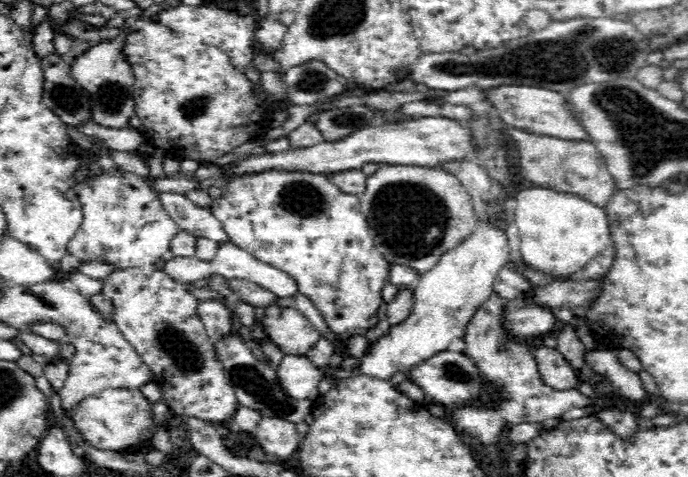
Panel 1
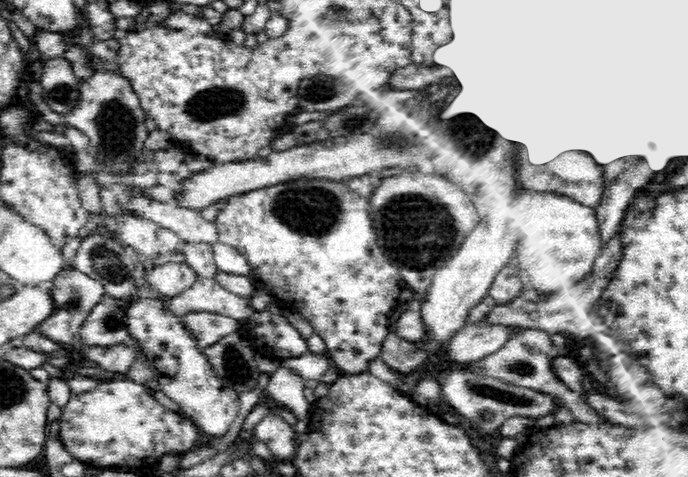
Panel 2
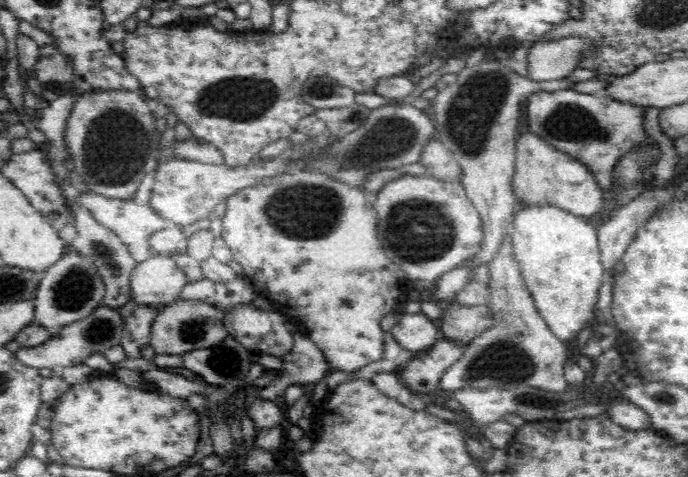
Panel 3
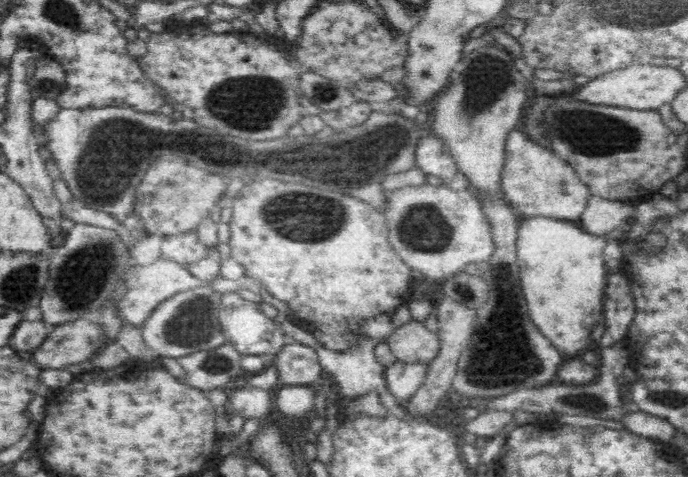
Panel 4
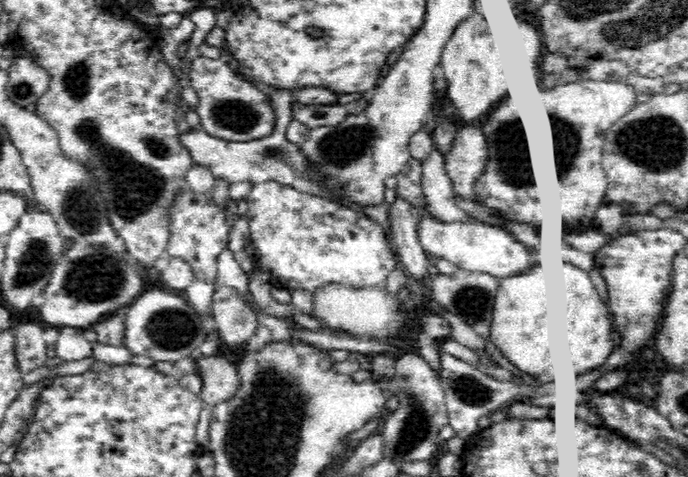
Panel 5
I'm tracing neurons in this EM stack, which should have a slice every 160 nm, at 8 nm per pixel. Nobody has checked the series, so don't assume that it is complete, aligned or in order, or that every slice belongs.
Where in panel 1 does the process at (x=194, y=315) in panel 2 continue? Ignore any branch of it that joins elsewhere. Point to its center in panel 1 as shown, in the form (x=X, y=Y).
(x=217, y=318)

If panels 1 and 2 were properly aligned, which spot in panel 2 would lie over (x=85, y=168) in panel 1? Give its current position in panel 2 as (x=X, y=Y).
(x=88, y=172)

